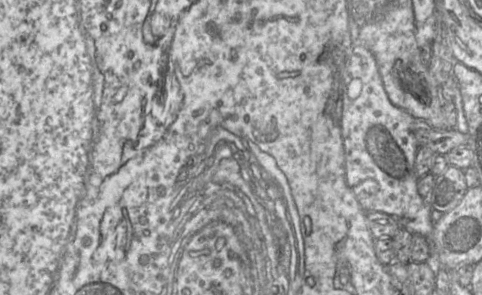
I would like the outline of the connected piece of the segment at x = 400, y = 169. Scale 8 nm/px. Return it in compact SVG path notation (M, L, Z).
M353 43L348 52L340 95L347 185L364 211L385 213L410 234L428 239L434 228L432 208L418 193L414 162L419 144L410 131L411 124L419 119L390 102L374 56L360 43Z

